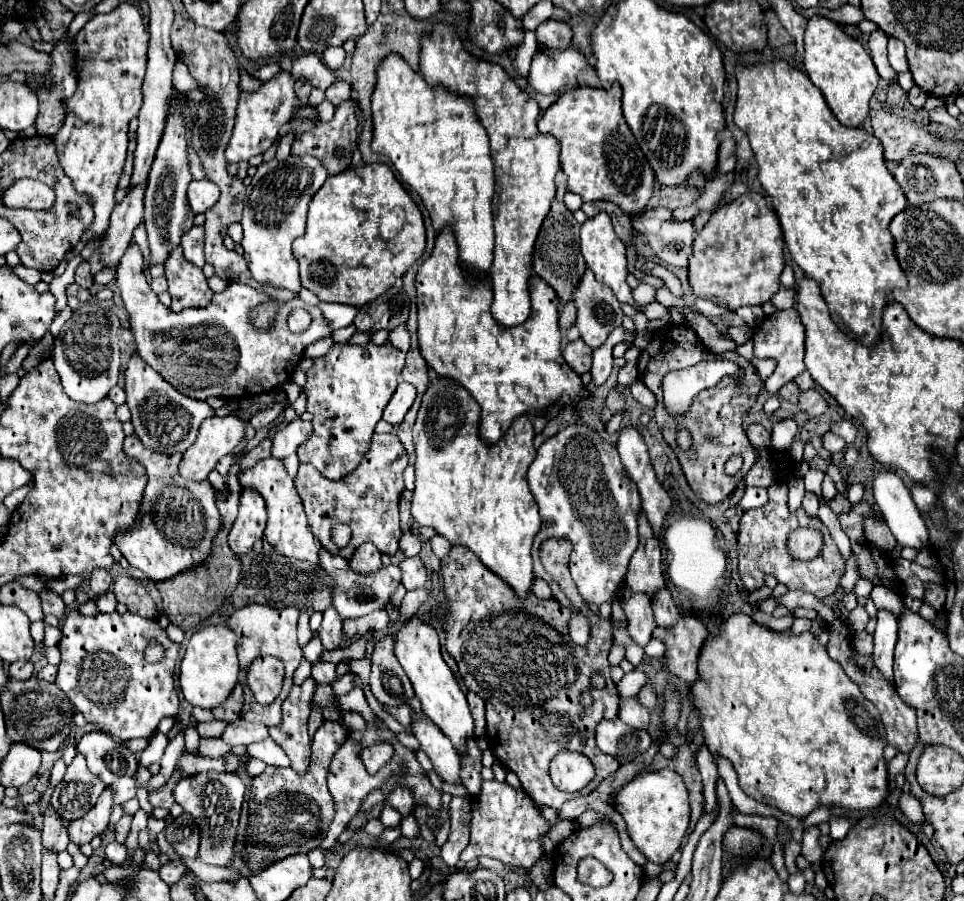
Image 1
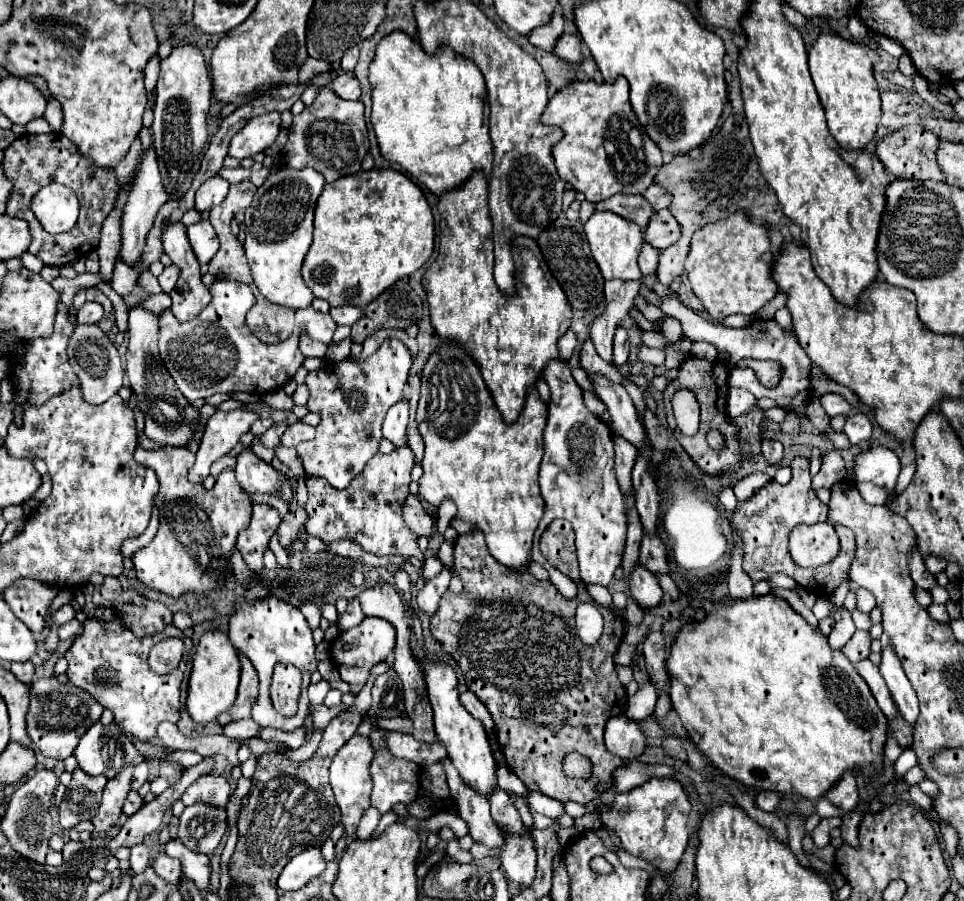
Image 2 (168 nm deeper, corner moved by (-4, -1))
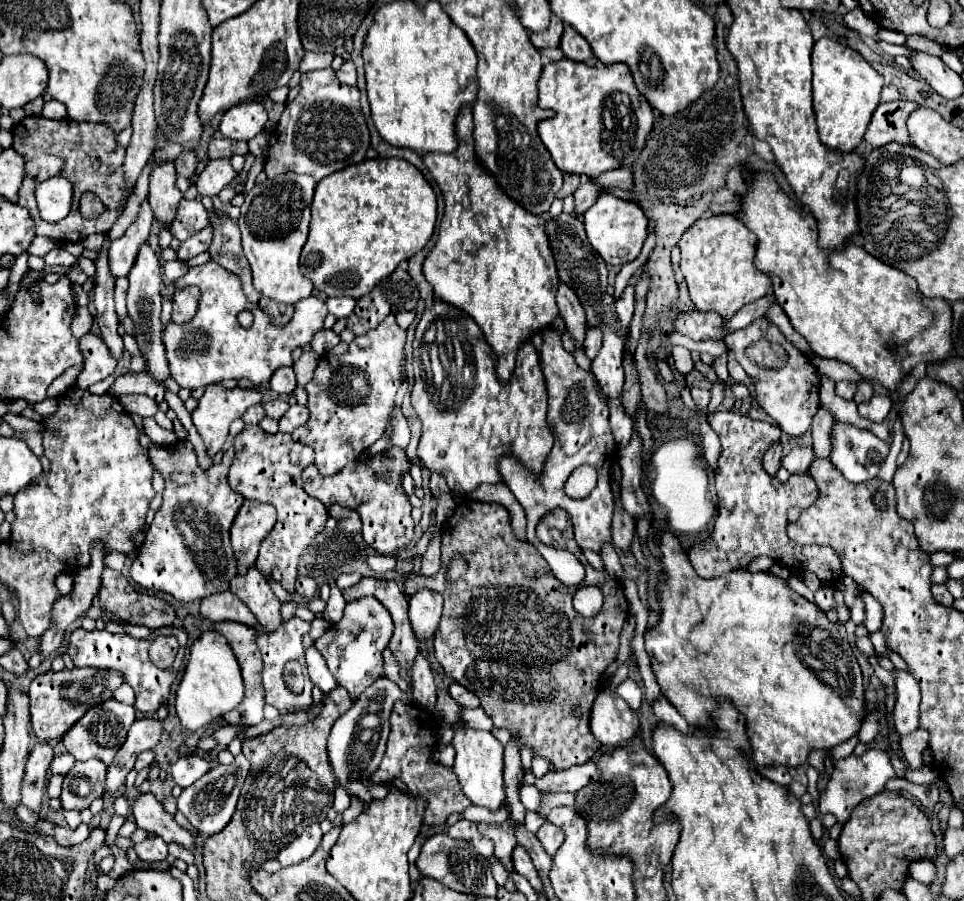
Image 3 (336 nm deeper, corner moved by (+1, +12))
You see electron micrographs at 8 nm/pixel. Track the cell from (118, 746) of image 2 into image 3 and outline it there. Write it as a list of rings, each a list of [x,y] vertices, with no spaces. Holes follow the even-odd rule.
[[[107,700],[95,708],[91,708],[83,720],[79,720],[79,724],[75,724],[75,728],[71,728],[71,732],[67,732],[67,736],[63,738],[63,744],[67,748],[69,754],[75,756],[75,760],[89,760],[89,758],[97,758],[101,762],[105,762],[107,766],[113,762],[117,750],[123,746],[125,736],[131,728],[131,724],[135,722],[135,708],[129,704],[121,704],[117,700]]]

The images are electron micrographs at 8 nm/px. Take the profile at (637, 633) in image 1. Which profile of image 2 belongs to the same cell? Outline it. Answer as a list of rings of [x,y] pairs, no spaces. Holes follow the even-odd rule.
[[[640,563],[630,571],[630,593],[640,607],[656,607],[662,601],[662,589],[652,573]]]

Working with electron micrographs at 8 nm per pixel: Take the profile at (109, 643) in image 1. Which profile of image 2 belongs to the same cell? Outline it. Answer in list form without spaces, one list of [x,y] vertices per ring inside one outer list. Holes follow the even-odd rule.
[[[120,615],[112,623],[90,619],[84,623],[82,635],[66,651],[68,677],[76,687],[82,687],[92,697],[96,697],[106,709],[114,711],[114,721],[124,729],[126,735],[136,741],[150,741],[156,737],[156,727],[162,721],[176,723],[180,719],[180,683],[184,675],[184,665],[180,665],[170,675],[156,675],[148,667],[148,653],[156,641],[170,637],[180,637],[186,643],[186,651],[192,649],[192,639],[176,627],[166,627],[164,633],[154,637],[136,637],[122,621]]]

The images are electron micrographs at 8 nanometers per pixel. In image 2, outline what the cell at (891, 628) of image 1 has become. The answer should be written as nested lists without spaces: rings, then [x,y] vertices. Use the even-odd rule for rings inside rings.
[[[888,645],[882,651],[882,665],[880,665],[882,677],[892,693],[892,699],[900,711],[900,715],[904,717],[904,721],[908,721],[908,725],[914,725],[918,715],[920,715],[920,707],[918,707],[918,697],[914,687],[910,685],[892,645]]]

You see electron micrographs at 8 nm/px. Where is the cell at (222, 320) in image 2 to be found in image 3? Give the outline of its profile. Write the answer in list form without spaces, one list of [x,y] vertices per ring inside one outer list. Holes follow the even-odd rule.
[[[215,262],[195,266],[195,284],[201,288],[197,314],[183,326],[171,322],[163,330],[171,378],[181,388],[195,390],[225,378],[247,378],[259,386],[261,382],[267,382],[277,368],[291,366],[291,352],[309,344],[313,336],[323,330],[327,306],[315,296],[303,298],[295,304],[295,314],[287,326],[273,326],[265,312],[247,300],[239,276],[227,272],[223,266]],[[243,310],[249,310],[255,318],[249,328],[243,328],[237,320],[237,314]]]

